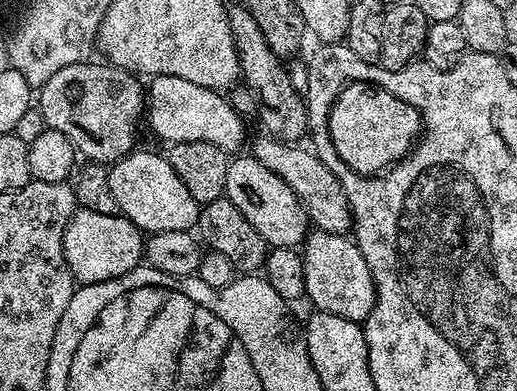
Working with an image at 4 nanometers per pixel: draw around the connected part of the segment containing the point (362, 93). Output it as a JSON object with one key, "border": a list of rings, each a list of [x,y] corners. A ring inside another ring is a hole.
{"border":[[[368,82],[347,83],[330,109],[330,143],[340,156],[340,160],[358,174],[377,176],[395,166],[414,149],[423,130],[420,112],[416,108],[412,108],[412,104],[408,104],[404,100],[392,96],[392,92]]]}

